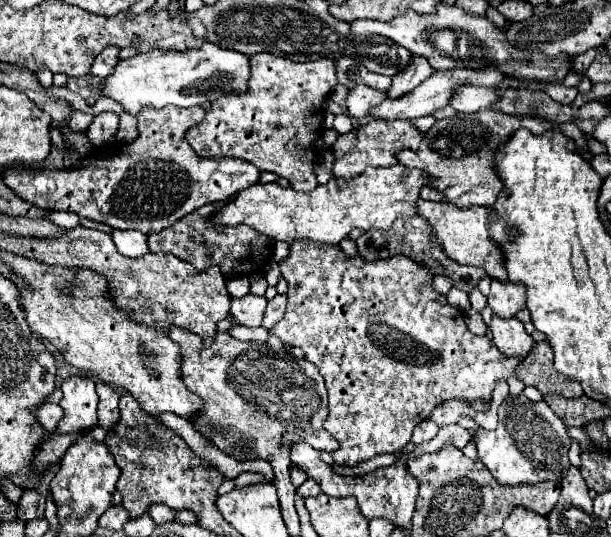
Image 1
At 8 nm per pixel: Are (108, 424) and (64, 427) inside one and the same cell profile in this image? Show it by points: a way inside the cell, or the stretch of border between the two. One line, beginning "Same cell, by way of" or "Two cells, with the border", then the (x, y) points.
Two cells, with the border (96, 381), (95, 389), (99, 396), (99, 402), (97, 407), (97, 425)

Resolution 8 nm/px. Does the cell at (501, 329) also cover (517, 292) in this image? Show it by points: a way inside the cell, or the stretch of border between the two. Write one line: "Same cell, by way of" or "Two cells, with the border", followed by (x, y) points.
Two cells, with the border (494, 313), (498, 314), (498, 316), (501, 316), (505, 319), (515, 317)

